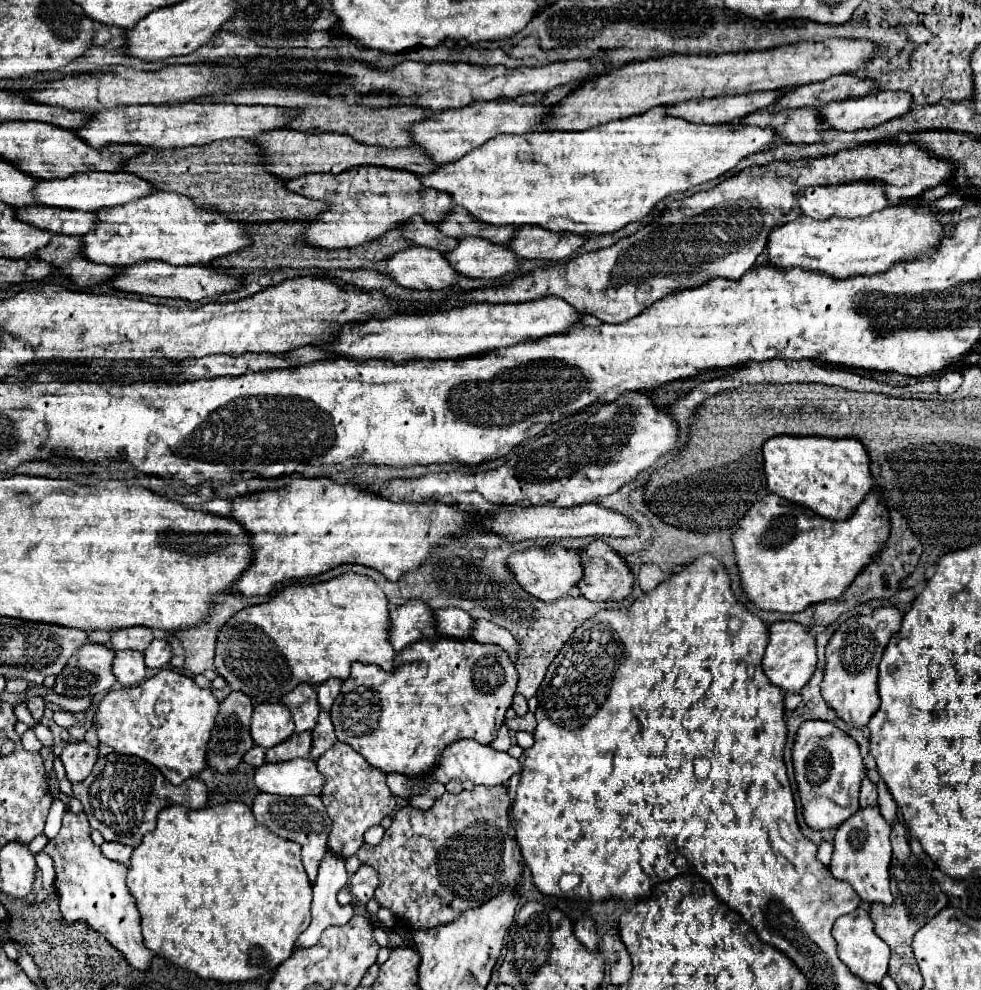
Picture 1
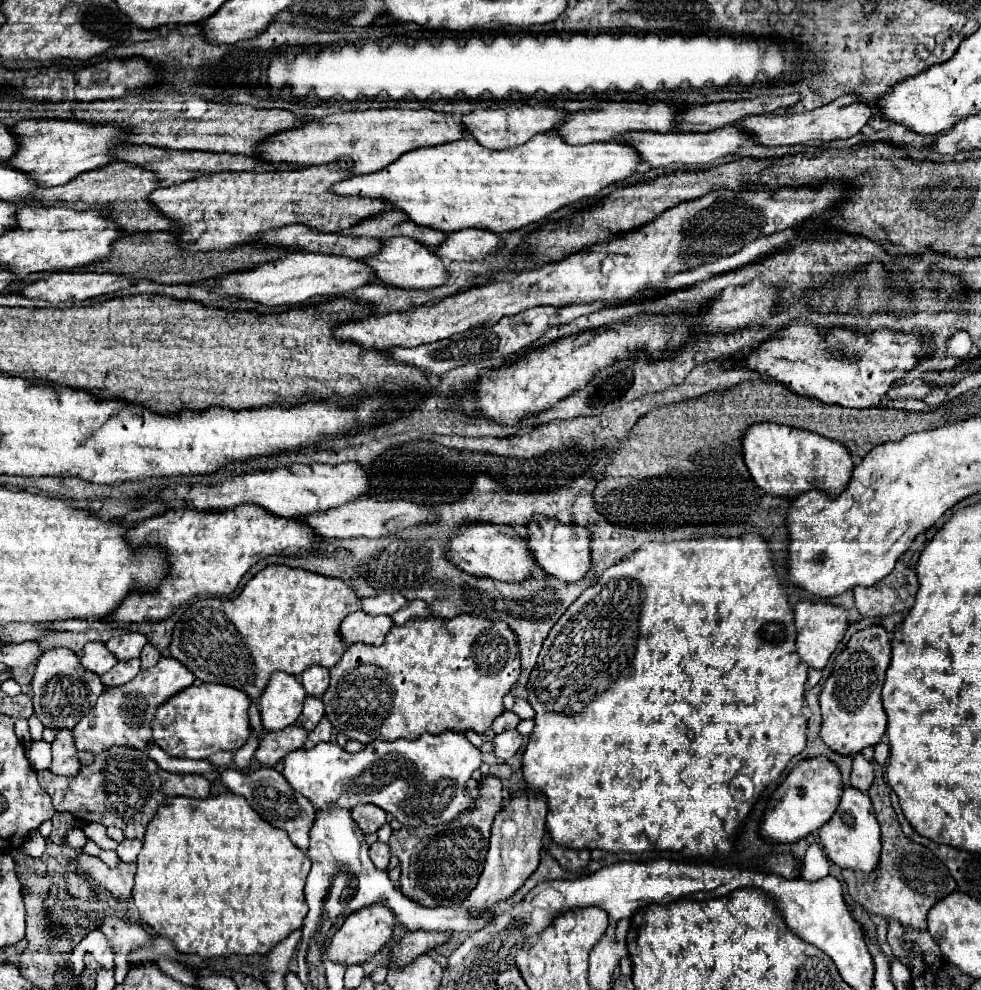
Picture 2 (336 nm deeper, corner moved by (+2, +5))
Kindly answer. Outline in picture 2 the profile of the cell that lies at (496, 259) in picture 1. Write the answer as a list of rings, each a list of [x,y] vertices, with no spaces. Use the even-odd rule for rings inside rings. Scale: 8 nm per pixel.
[[[385,238],[381,240],[381,248],[377,254],[363,258],[367,268],[371,270],[373,278],[381,284],[397,286],[397,288],[417,288],[417,290],[429,290],[435,286],[441,286],[447,280],[445,266],[441,264],[441,258],[433,254],[433,250],[417,244],[409,238]]]

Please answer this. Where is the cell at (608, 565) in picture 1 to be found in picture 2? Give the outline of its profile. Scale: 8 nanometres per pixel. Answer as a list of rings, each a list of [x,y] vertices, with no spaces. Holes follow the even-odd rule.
[[[533,516],[527,524],[527,548],[533,552],[535,562],[551,576],[565,580],[565,582],[577,582],[585,576],[585,572],[591,566],[591,550],[589,550],[589,530],[577,524],[561,524],[555,518],[547,516]]]

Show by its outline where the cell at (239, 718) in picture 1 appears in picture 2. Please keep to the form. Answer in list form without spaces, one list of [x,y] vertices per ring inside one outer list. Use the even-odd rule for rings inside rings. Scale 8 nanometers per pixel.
[[[251,732],[247,744],[235,752],[235,764],[237,764],[237,768],[247,768],[247,766],[251,764],[257,746],[259,746],[259,740],[257,740],[257,736]]]

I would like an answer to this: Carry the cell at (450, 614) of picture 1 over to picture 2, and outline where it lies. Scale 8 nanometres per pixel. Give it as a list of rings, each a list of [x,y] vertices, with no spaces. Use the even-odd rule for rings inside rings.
[[[379,594],[379,596],[371,596],[371,598],[363,598],[361,610],[369,612],[371,616],[377,616],[377,614],[391,616],[405,604],[407,604],[407,600],[401,594]]]

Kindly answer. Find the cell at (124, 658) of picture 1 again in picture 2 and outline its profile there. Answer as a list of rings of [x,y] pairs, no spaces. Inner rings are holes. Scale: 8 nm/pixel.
[[[89,642],[85,648],[79,652],[79,664],[91,672],[97,672],[99,676],[109,672],[117,660],[115,656],[105,648],[103,642]]]

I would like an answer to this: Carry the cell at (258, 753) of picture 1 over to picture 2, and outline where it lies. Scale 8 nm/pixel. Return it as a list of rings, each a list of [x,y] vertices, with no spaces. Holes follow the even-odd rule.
[[[217,752],[209,758],[209,762],[217,768],[231,768],[233,766],[233,752]]]

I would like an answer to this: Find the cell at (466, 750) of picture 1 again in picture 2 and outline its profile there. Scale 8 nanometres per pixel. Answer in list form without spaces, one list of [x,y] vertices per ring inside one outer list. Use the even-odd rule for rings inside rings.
[[[447,730],[439,736],[421,734],[415,740],[405,740],[405,738],[391,740],[391,742],[373,740],[365,744],[365,748],[359,754],[349,754],[337,742],[317,744],[311,750],[301,748],[297,752],[291,752],[283,760],[283,774],[287,782],[305,798],[309,798],[315,808],[327,808],[329,804],[337,804],[341,808],[353,808],[357,804],[375,804],[385,812],[393,814],[405,826],[419,826],[423,822],[437,826],[457,818],[461,812],[471,808],[473,798],[469,796],[467,780],[471,778],[473,770],[477,770],[479,766],[481,766],[479,748],[469,744],[469,740],[463,734]]]

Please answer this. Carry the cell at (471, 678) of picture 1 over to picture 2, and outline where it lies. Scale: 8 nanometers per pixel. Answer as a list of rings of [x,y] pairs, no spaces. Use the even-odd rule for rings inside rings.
[[[461,614],[451,620],[435,616],[413,618],[401,626],[393,626],[381,646],[347,646],[339,664],[331,668],[331,684],[321,700],[333,728],[363,744],[375,738],[417,738],[423,732],[441,734],[445,730],[473,730],[483,734],[505,710],[501,700],[519,680],[519,672],[517,640],[505,622],[493,622],[471,614]]]

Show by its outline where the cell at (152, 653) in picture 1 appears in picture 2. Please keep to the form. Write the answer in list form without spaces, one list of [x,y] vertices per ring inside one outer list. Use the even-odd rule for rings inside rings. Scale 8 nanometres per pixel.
[[[139,658],[127,660],[127,662],[117,662],[113,666],[113,670],[109,670],[105,676],[101,676],[101,682],[105,686],[123,686],[123,684],[127,684],[129,680],[133,680],[137,676],[139,668],[141,668]]]

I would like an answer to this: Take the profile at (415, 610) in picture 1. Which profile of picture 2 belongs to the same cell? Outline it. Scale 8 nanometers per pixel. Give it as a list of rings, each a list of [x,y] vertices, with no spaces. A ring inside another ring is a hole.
[[[353,612],[349,614],[341,626],[339,626],[339,636],[345,644],[371,644],[371,646],[381,646],[387,632],[391,630],[393,622],[389,616],[369,616],[365,612]]]

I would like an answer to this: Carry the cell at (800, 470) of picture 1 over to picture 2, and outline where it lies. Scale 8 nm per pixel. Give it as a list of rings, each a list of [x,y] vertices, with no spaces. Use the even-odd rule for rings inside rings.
[[[761,422],[751,424],[751,428],[747,428],[741,436],[745,466],[755,484],[771,496],[797,498],[801,492],[809,492],[811,488],[819,488],[835,496],[847,486],[853,472],[853,462],[841,442],[823,438],[809,430]]]

